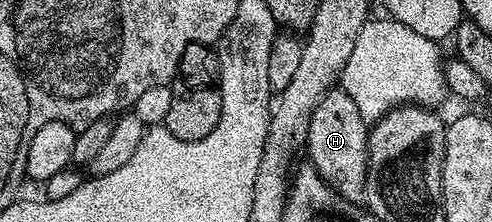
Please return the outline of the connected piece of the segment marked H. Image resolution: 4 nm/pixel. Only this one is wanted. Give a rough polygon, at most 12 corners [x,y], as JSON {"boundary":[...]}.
{"boundary":[[342,88],[313,108],[310,165],[345,200],[367,192],[369,123]]}

